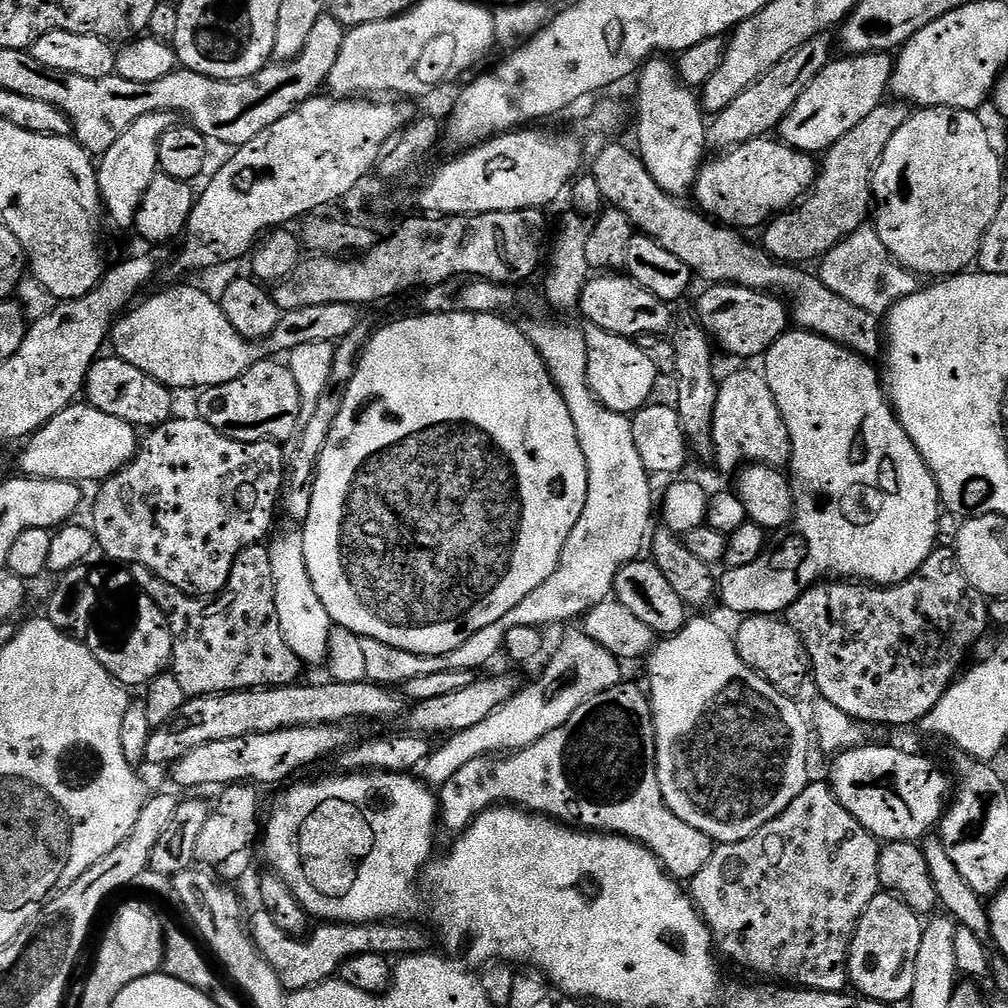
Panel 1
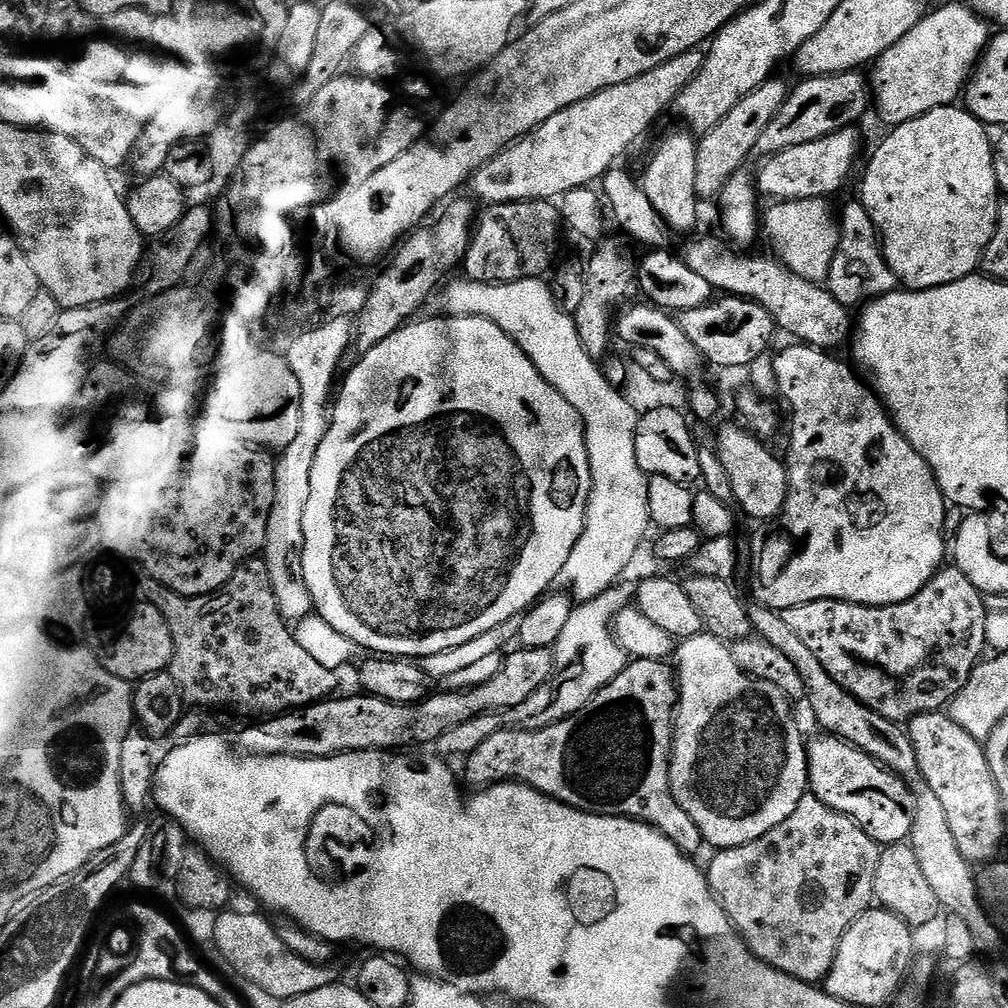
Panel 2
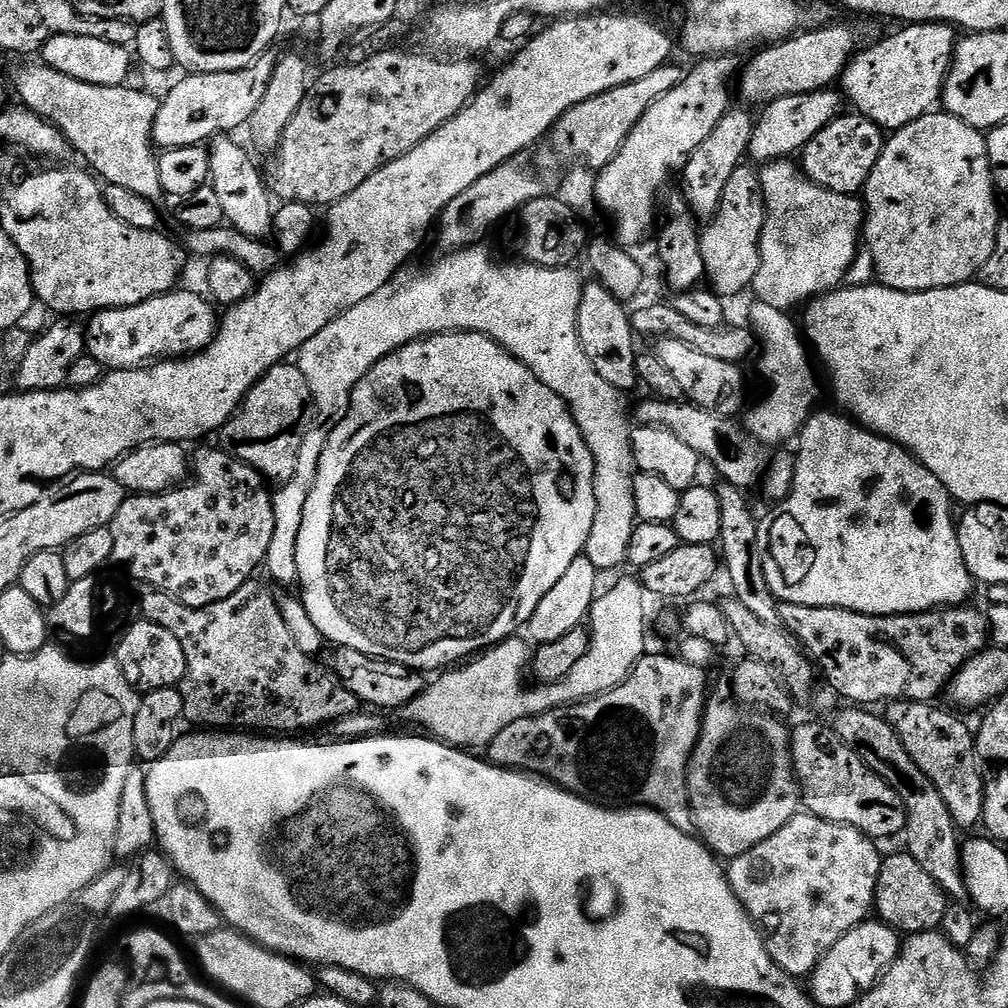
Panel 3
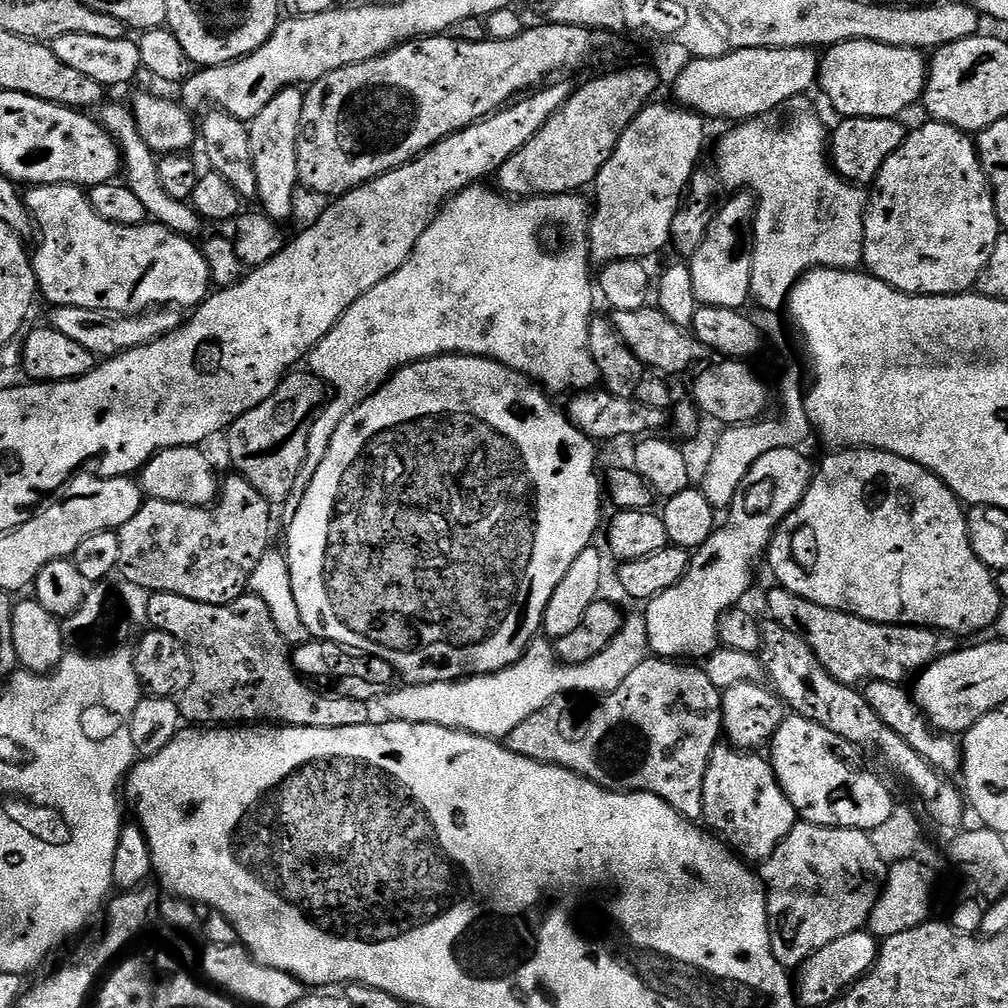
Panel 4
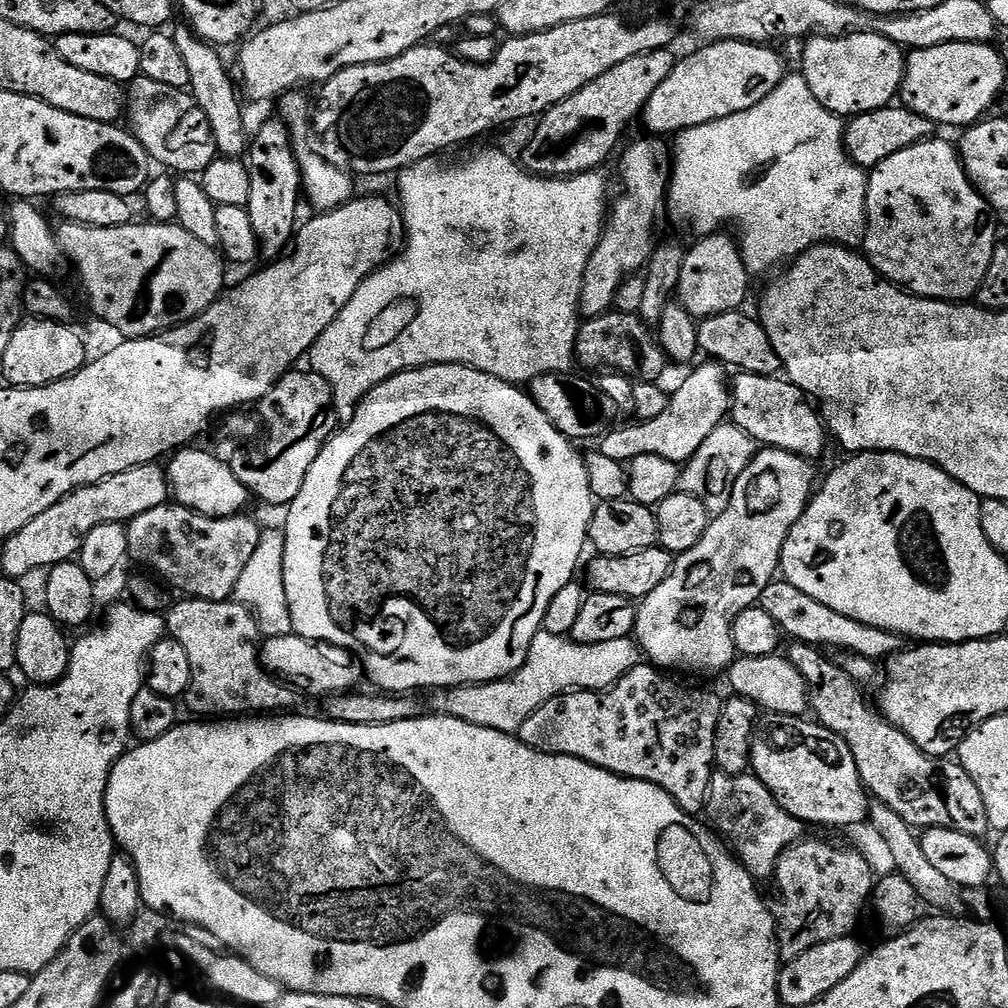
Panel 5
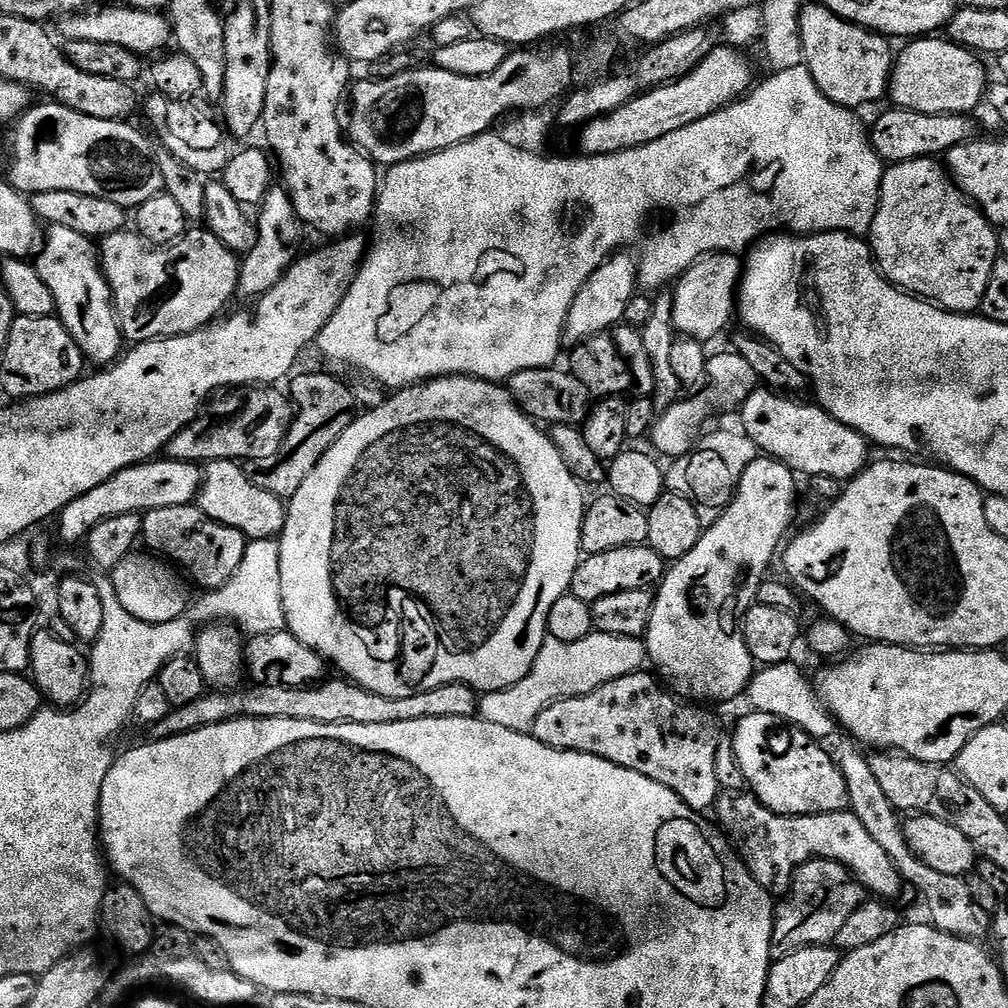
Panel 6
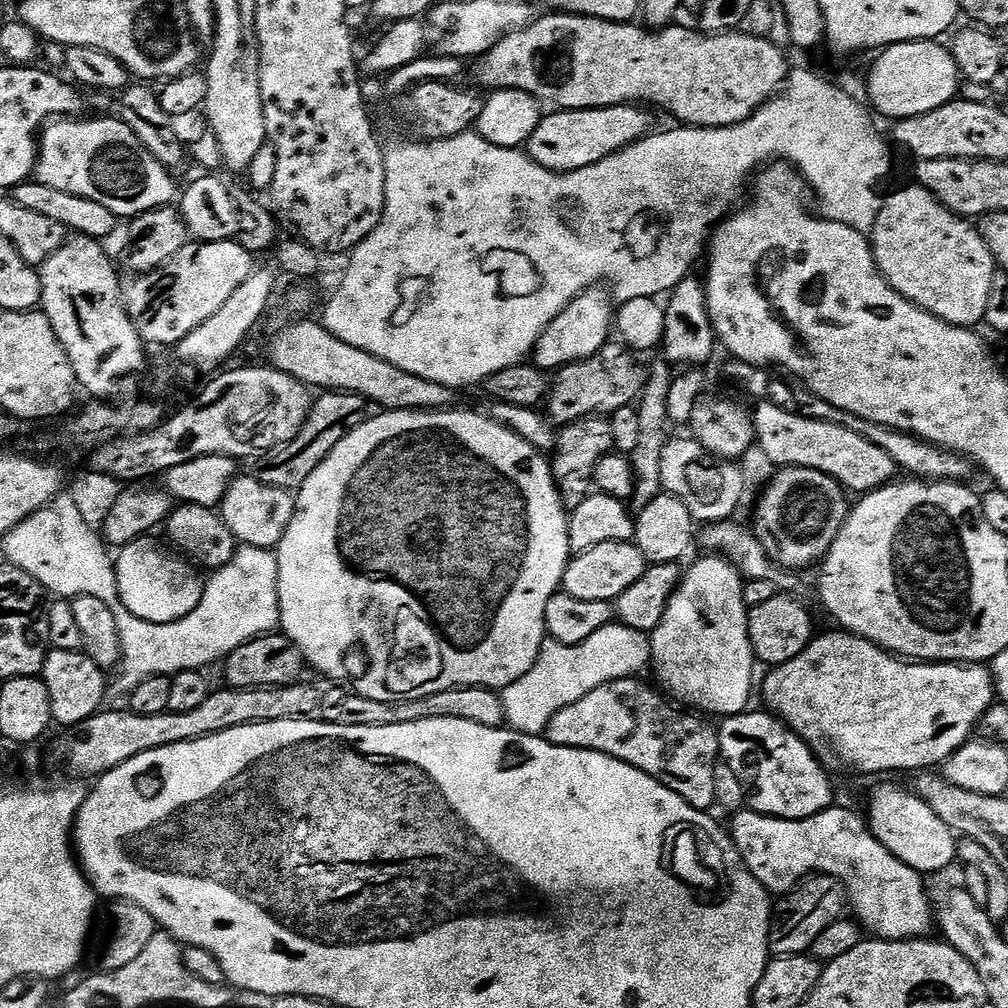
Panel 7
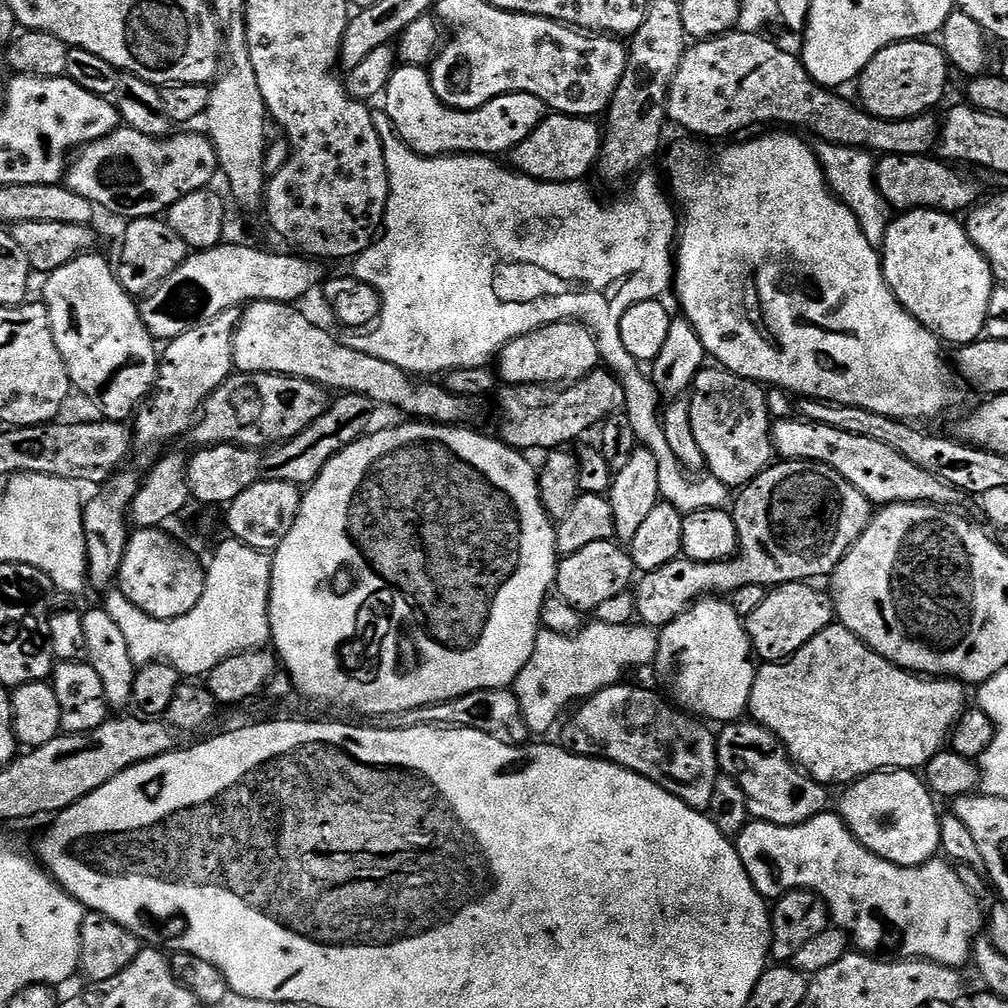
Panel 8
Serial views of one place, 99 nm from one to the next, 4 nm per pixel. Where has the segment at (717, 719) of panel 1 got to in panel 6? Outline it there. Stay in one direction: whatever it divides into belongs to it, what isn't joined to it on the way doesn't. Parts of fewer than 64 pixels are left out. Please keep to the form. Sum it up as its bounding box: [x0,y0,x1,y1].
[714,791,902,898]

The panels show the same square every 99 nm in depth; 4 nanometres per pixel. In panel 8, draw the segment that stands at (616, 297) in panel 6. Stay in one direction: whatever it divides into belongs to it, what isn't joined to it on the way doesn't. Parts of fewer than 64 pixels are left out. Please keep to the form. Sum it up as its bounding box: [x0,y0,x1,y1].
[498,320,601,385]

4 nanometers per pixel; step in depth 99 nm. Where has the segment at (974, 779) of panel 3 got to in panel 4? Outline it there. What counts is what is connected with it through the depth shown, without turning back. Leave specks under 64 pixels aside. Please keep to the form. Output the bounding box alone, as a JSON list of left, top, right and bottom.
[862,680,962,774]

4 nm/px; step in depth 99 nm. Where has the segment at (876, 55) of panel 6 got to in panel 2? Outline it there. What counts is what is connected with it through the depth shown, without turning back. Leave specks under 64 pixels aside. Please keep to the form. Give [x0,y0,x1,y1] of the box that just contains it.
[870,3,990,126]

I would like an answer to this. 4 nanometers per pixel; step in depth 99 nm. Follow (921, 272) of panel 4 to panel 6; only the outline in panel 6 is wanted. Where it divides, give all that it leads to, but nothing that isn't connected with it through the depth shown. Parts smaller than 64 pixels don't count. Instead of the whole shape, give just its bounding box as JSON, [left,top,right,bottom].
[870,158,998,314]

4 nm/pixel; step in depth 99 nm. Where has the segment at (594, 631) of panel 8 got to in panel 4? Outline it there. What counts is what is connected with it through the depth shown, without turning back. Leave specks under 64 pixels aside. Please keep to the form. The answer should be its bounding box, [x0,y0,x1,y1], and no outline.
[390,614,649,741]

